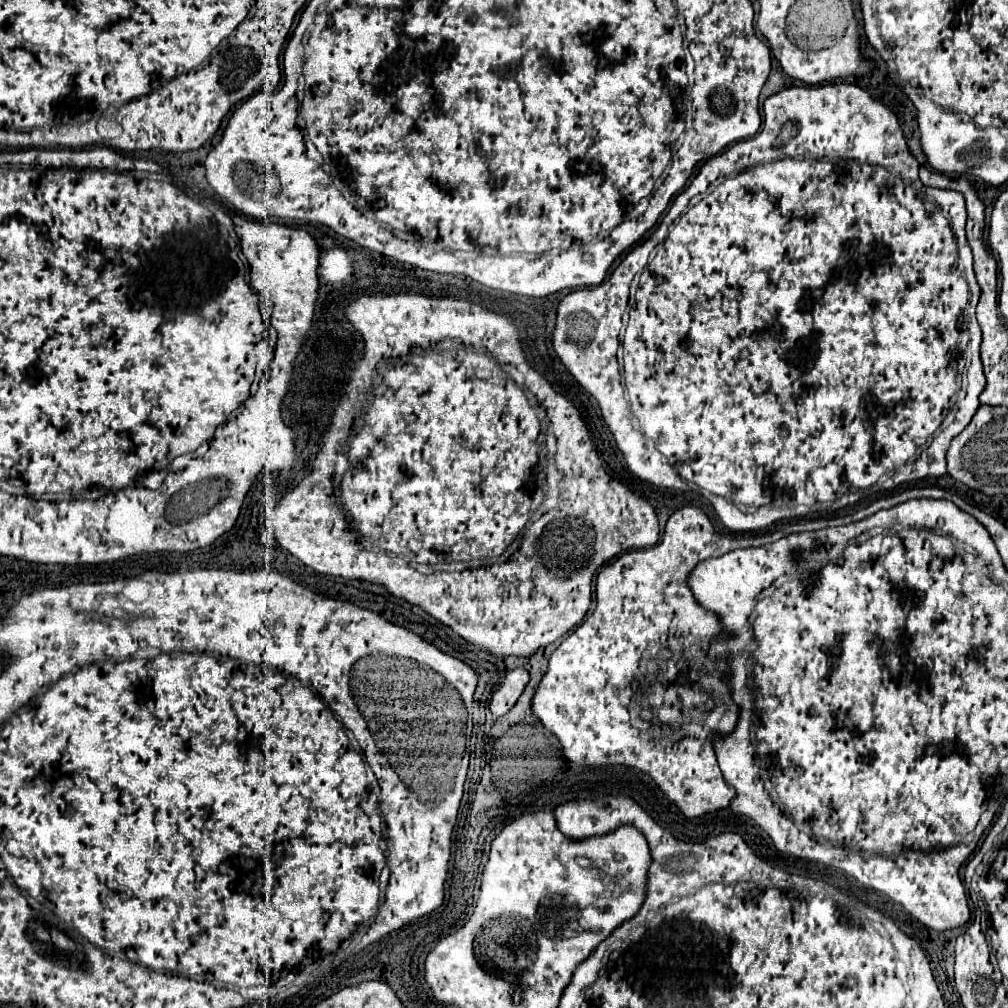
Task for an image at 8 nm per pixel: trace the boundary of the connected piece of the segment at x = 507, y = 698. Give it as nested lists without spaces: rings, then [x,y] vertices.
[[[516,668],[502,680],[500,688],[496,690],[496,694],[492,696],[492,702],[490,702],[490,710],[496,718],[504,716],[516,704],[516,700],[524,692],[528,680],[530,680],[530,674],[526,668]]]

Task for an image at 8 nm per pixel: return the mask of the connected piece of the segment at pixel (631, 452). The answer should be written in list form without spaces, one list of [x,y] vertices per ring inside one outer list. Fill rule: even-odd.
[[[834,84],[834,86],[796,86],[796,88],[785,88],[785,89],[783,89],[783,90],[780,90],[780,92],[776,92],[776,94],[772,94],[772,96],[768,96],[768,98],[766,98],[766,100],[764,100],[764,128],[762,128],[762,130],[760,130],[760,132],[758,132],[758,134],[756,134],[756,136],[752,136],[752,138],[748,138],[748,140],[742,140],[742,142],[738,142],[738,144],[734,144],[734,146],[736,146],[736,148],[728,148],[728,150],[726,150],[726,152],[724,152],[724,153],[720,153],[720,154],[718,154],[718,156],[712,156],[712,158],[710,158],[710,160],[706,160],[706,162],[704,162],[704,164],[702,164],[702,166],[700,166],[700,168],[698,168],[698,174],[696,174],[696,176],[694,176],[694,178],[692,178],[692,180],[690,180],[690,184],[688,184],[688,186],[686,186],[686,188],[684,188],[684,192],[680,192],[680,194],[678,194],[678,196],[676,196],[676,200],[674,200],[674,202],[672,202],[672,206],[670,206],[670,210],[668,210],[668,212],[666,212],[666,216],[664,216],[664,218],[662,218],[662,224],[659,224],[659,225],[658,225],[658,227],[657,227],[657,228],[656,228],[656,230],[655,230],[655,231],[654,231],[654,233],[653,233],[653,235],[652,235],[652,236],[651,236],[651,237],[650,237],[650,238],[649,238],[649,239],[648,239],[648,238],[646,238],[646,240],[644,240],[644,242],[642,242],[642,244],[640,244],[640,246],[636,246],[636,248],[634,248],[634,250],[630,250],[630,252],[628,252],[628,254],[626,254],[626,258],[624,258],[624,260],[622,260],[622,262],[620,262],[620,264],[618,264],[618,266],[616,266],[616,268],[614,268],[614,270],[612,270],[612,274],[610,274],[610,276],[608,276],[608,278],[606,278],[606,280],[604,280],[604,282],[602,282],[602,284],[600,284],[600,286],[596,286],[596,288],[594,288],[594,290],[592,290],[592,288],[584,288],[584,290],[576,290],[576,292],[570,292],[570,294],[566,294],[566,296],[564,296],[564,298],[562,298],[562,300],[560,300],[560,304],[558,304],[558,312],[556,312],[556,326],[554,326],[554,334],[552,334],[552,344],[554,344],[554,352],[556,352],[556,356],[558,356],[558,358],[560,358],[560,362],[562,362],[562,364],[564,364],[564,366],[566,366],[566,370],[568,370],[568,372],[570,372],[570,374],[572,374],[572,376],[574,376],[574,380],[576,380],[576,382],[578,382],[578,384],[580,384],[580,386],[582,386],[582,388],[584,388],[584,390],[586,390],[586,392],[588,392],[588,394],[590,394],[590,396],[594,396],[594,398],[596,398],[596,402],[598,402],[598,406],[600,406],[600,412],[602,412],[602,418],[604,418],[604,422],[606,422],[606,424],[608,424],[608,428],[610,428],[610,432],[612,432],[612,434],[614,434],[614,440],[616,440],[616,444],[618,444],[618,450],[620,450],[620,452],[622,452],[622,456],[624,456],[624,460],[626,460],[626,464],[628,464],[628,468],[630,468],[630,472],[632,472],[632,474],[634,474],[634,476],[638,476],[638,478],[640,478],[640,480],[642,480],[642,481],[646,481],[646,482],[650,482],[650,483],[651,483],[651,484],[656,484],[656,486],[660,486],[660,487],[662,487],[662,488],[668,488],[668,489],[673,489],[673,490],[684,490],[684,491],[690,491],[690,490],[696,490],[696,491],[702,491],[702,496],[704,496],[704,497],[705,497],[705,498],[707,498],[707,499],[708,499],[708,500],[710,500],[710,502],[711,502],[711,504],[712,504],[712,506],[713,506],[713,505],[714,505],[714,506],[713,506],[713,507],[714,507],[714,508],[715,508],[715,511],[716,511],[716,513],[717,513],[717,515],[718,515],[718,518],[720,518],[720,521],[721,521],[721,522],[722,522],[722,524],[724,524],[724,526],[726,526],[726,528],[730,528],[730,530],[734,530],[734,532],[740,532],[740,530],[758,530],[758,528],[764,528],[764,526],[770,526],[770,528],[768,528],[768,532],[780,532],[780,534],[782,534],[782,536],[786,536],[786,534],[790,534],[790,532],[802,532],[802,530],[798,530],[798,528],[800,528],[800,524],[802,524],[802,526],[804,526],[804,524],[808,524],[808,522],[810,522],[810,520],[836,520],[836,524],[830,524],[830,526],[844,526],[844,524],[852,524],[852,522],[858,522],[858,520],[862,520],[862,518],[866,518],[866,516],[872,516],[872,514],[874,514],[874,512],[878,512],[878,510],[882,510],[882,508],[892,508],[892,494],[898,494],[898,492],[902,492],[902,490],[906,490],[906,488],[914,488],[914,484],[900,484],[900,482],[912,482],[912,480],[920,480],[920,478],[926,478],[926,476],[932,476],[932,478],[940,478],[940,476],[944,476],[944,474],[946,474],[946,452],[948,452],[948,446],[950,446],[950,440],[952,440],[952,438],[954,438],[954,436],[956,436],[956,434],[960,434],[960,432],[962,432],[962,430],[964,430],[964,428],[966,428],[966,426],[968,426],[968,422],[970,422],[970,420],[972,420],[972,416],[974,416],[974,412],[976,412],[976,408],[978,408],[978,406],[980,406],[980,402],[978,402],[978,396],[980,396],[980,394],[982,394],[982,390],[984,390],[984,386],[986,386],[986,378],[984,378],[984,372],[982,372],[982,362],[980,362],[980,352],[978,352],[978,348],[980,348],[980,340],[982,340],[982,334],[980,334],[980,328],[978,328],[978,326],[976,326],[976,330],[974,330],[974,332],[970,332],[970,350],[972,350],[972,364],[970,364],[970,368],[968,368],[968,388],[966,388],[966,396],[964,396],[964,398],[962,398],[962,400],[960,400],[960,404],[958,404],[958,412],[956,412],[956,418],[954,418],[954,414],[952,414],[952,406],[956,406],[956,394],[960,394],[960,370],[964,370],[964,354],[960,354],[960,350],[964,350],[964,346],[968,346],[968,330],[964,330],[964,326],[968,326],[968,318],[970,318],[970,316],[972,316],[972,314],[970,314],[970,308],[972,308],[972,306],[970,306],[970,286],[972,286],[972,302],[978,302],[978,298],[980,298],[980,286],[978,286],[978,282],[976,282],[976,278],[974,278],[974,272],[972,272],[972,256],[970,256],[970,248],[968,248],[968,242],[966,242],[966,236],[964,236],[964,224],[966,224],[966,208],[964,208],[964,196],[962,196],[962,194],[960,194],[960,192],[954,192],[954,190],[938,190],[938,188],[930,188],[930,186],[924,186],[924,184],[922,184],[922,182],[920,182],[920,178],[918,178],[918,168],[920,168],[920,164],[918,164],[918,160],[916,160],[916,158],[914,158],[914,156],[912,156],[912,152],[910,152],[910,150],[908,150],[908,144],[906,144],[906,140],[904,140],[904,134],[902,134],[902,128],[900,128],[900,124],[898,124],[898,118],[896,118],[896,114],[894,114],[894,112],[892,112],[892,110],[888,110],[888,108],[886,108],[886,106],[884,106],[884,104],[880,104],[880,102],[876,102],[876,100],[874,100],[874,98],[872,98],[872,96],[870,96],[870,94],[868,94],[868,92],[866,92],[866,90],[862,90],[862,88],[858,88],[858,86],[854,86],[854,84]],[[906,180],[910,180],[910,182],[912,182],[912,184],[908,184],[908,186],[906,186],[906,184],[904,184],[904,182],[906,182]],[[640,268],[644,268],[644,269],[643,269],[643,270],[642,270],[642,271],[641,271],[641,272],[642,272],[642,274],[641,274],[641,276],[640,276],[640,278],[639,278],[639,284],[638,284],[638,288],[637,288],[637,291],[636,291],[636,294],[635,294],[635,303],[634,303],[634,304],[633,304],[633,306],[632,306],[632,308],[631,308],[631,310],[630,310],[630,320],[628,320],[628,326],[626,326],[626,329],[625,329],[625,332],[624,332],[624,336],[623,336],[623,337],[622,337],[622,339],[621,339],[621,338],[620,338],[620,346],[619,346],[619,334],[620,334],[620,329],[621,329],[621,327],[622,327],[622,312],[624,312],[624,308],[626,308],[626,307],[627,307],[627,304],[628,304],[628,299],[629,299],[629,291],[630,291],[630,282],[632,282],[632,281],[633,281],[633,280],[632,280],[632,278],[633,278],[633,279],[634,279],[634,274],[636,274],[636,272],[638,272],[638,270],[640,270]],[[620,347],[621,347],[621,351],[622,351],[622,353],[623,353],[623,364],[622,364],[622,366],[619,366],[619,362],[616,362],[616,352],[617,352],[617,360],[618,360],[618,353],[619,353],[619,349],[620,349]],[[888,474],[892,474],[892,476],[890,476],[890,478],[892,478],[892,480],[890,480],[890,482],[894,482],[894,484],[900,484],[900,486],[896,486],[896,488],[892,488],[892,490],[880,490],[880,484],[876,484],[876,482],[878,482],[878,480],[880,480],[880,478],[882,478],[882,476],[888,476]]]

